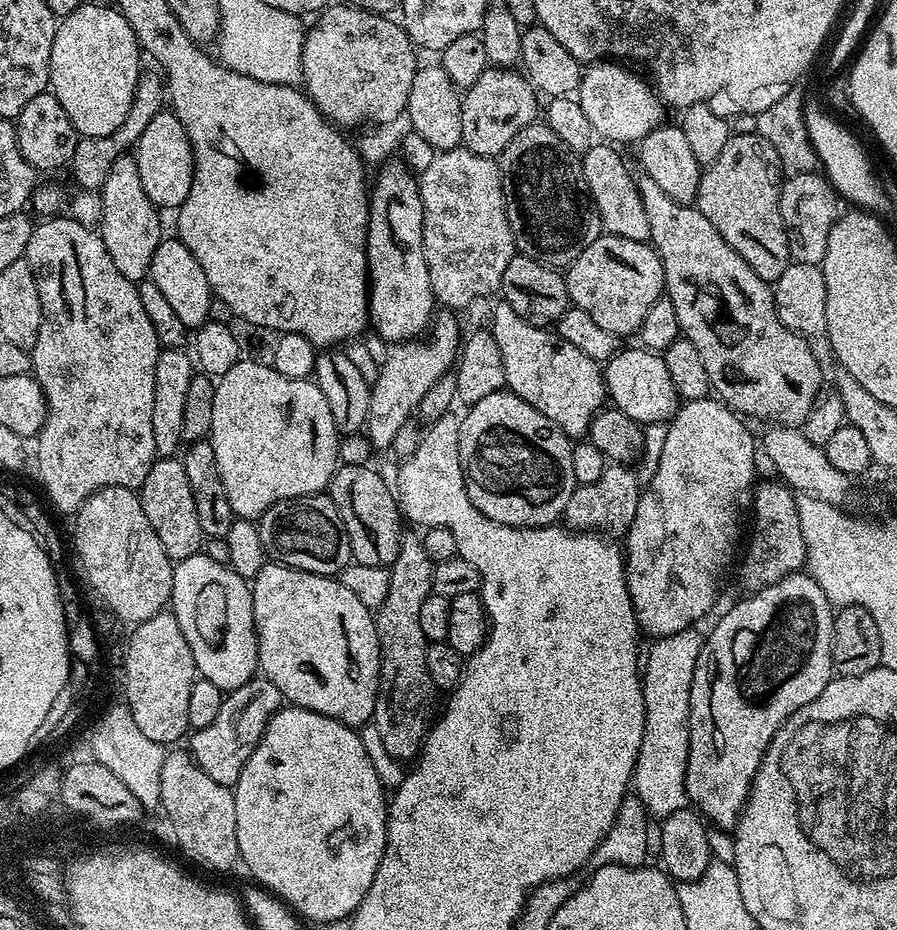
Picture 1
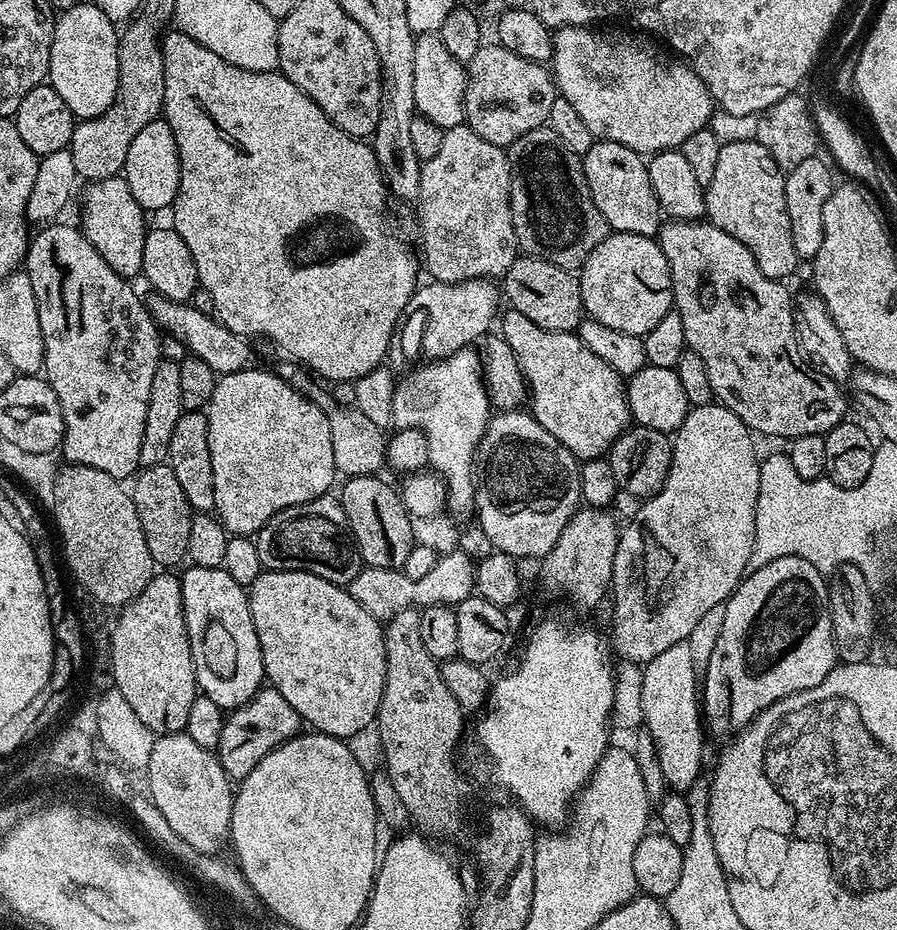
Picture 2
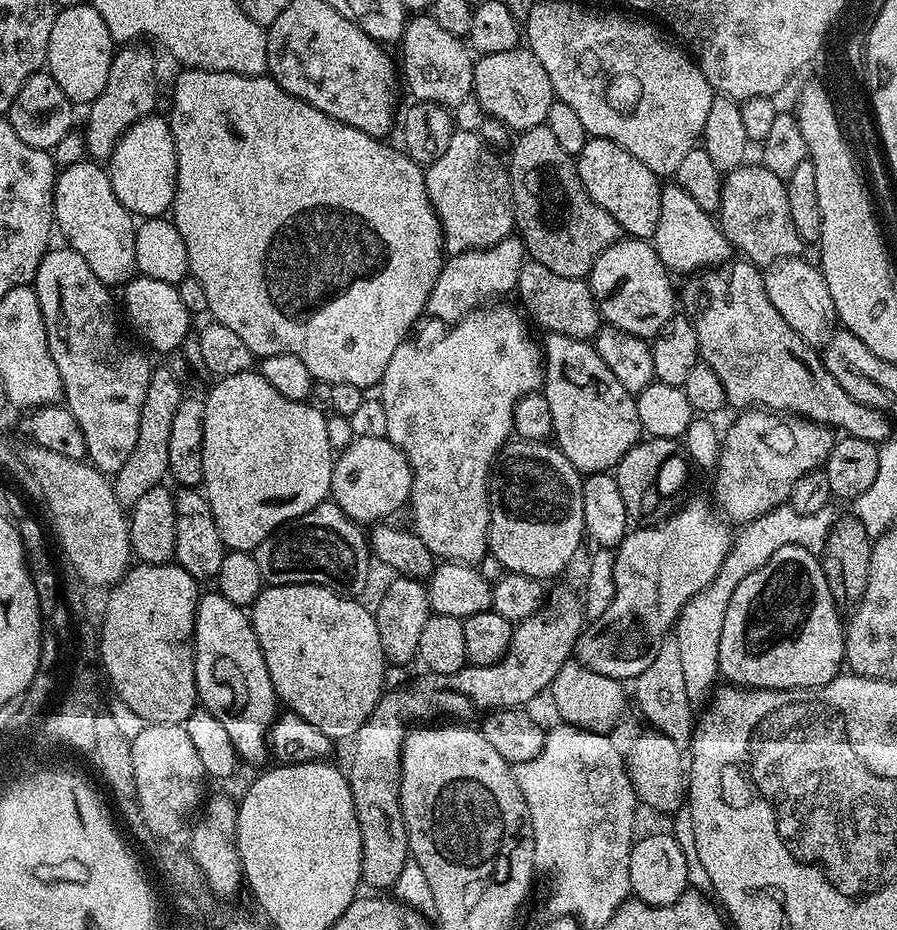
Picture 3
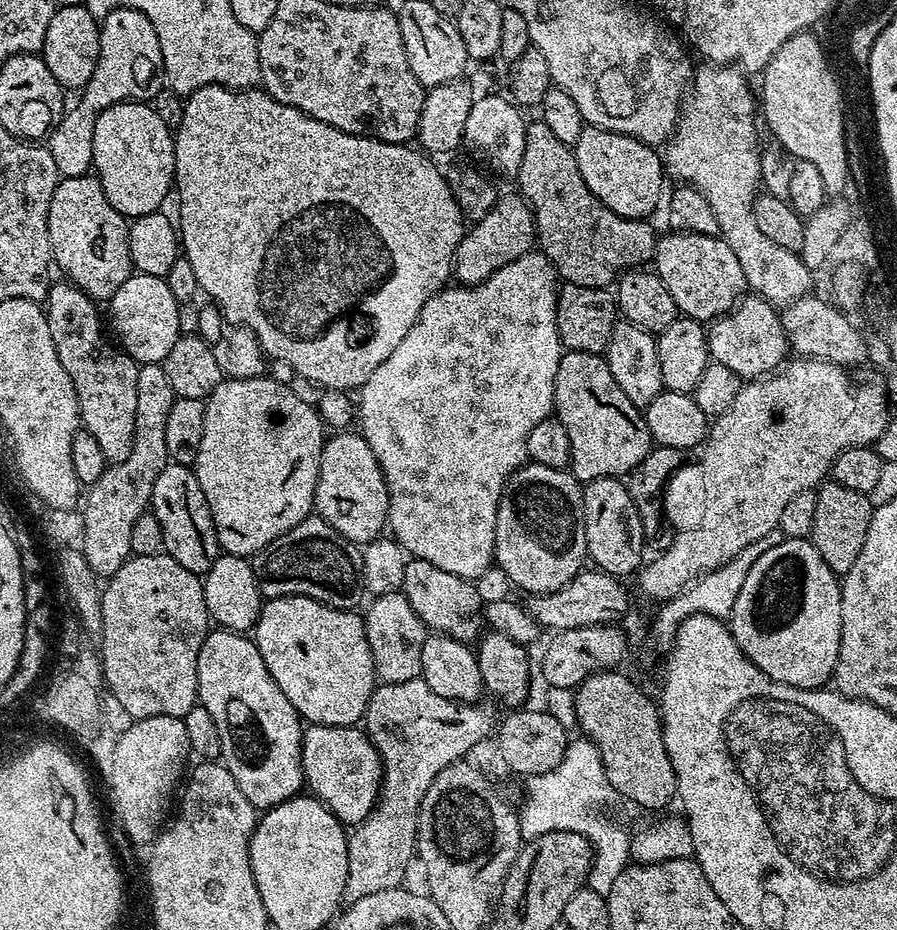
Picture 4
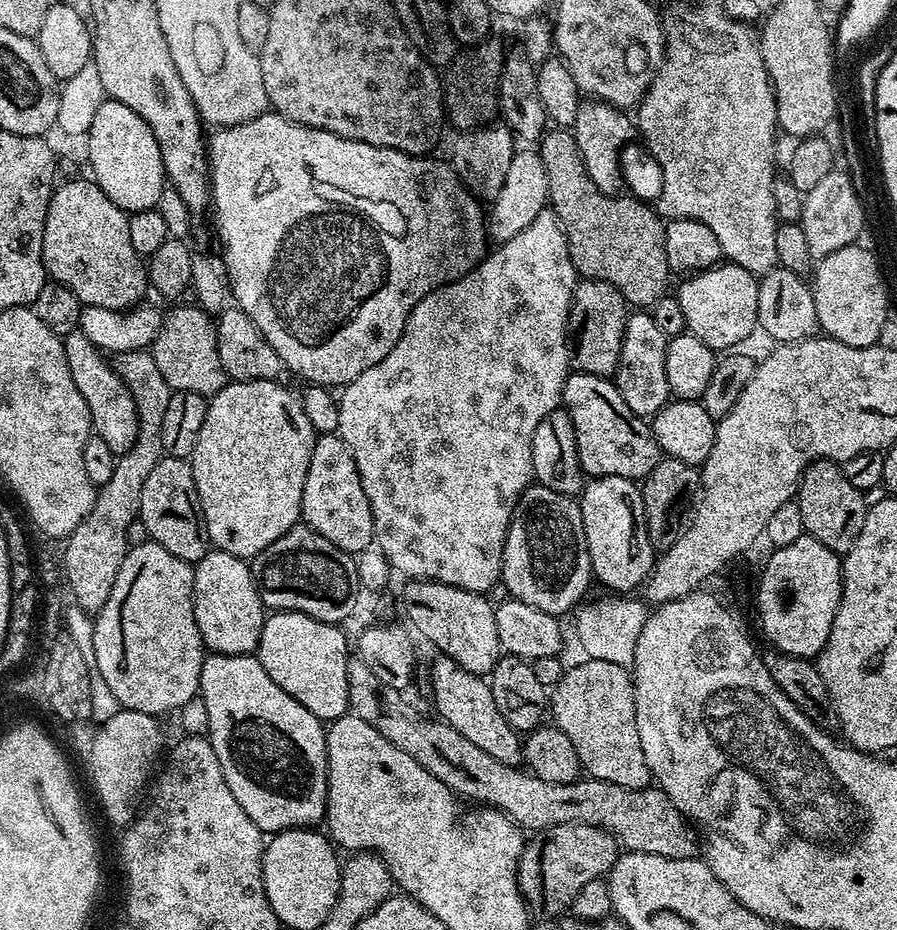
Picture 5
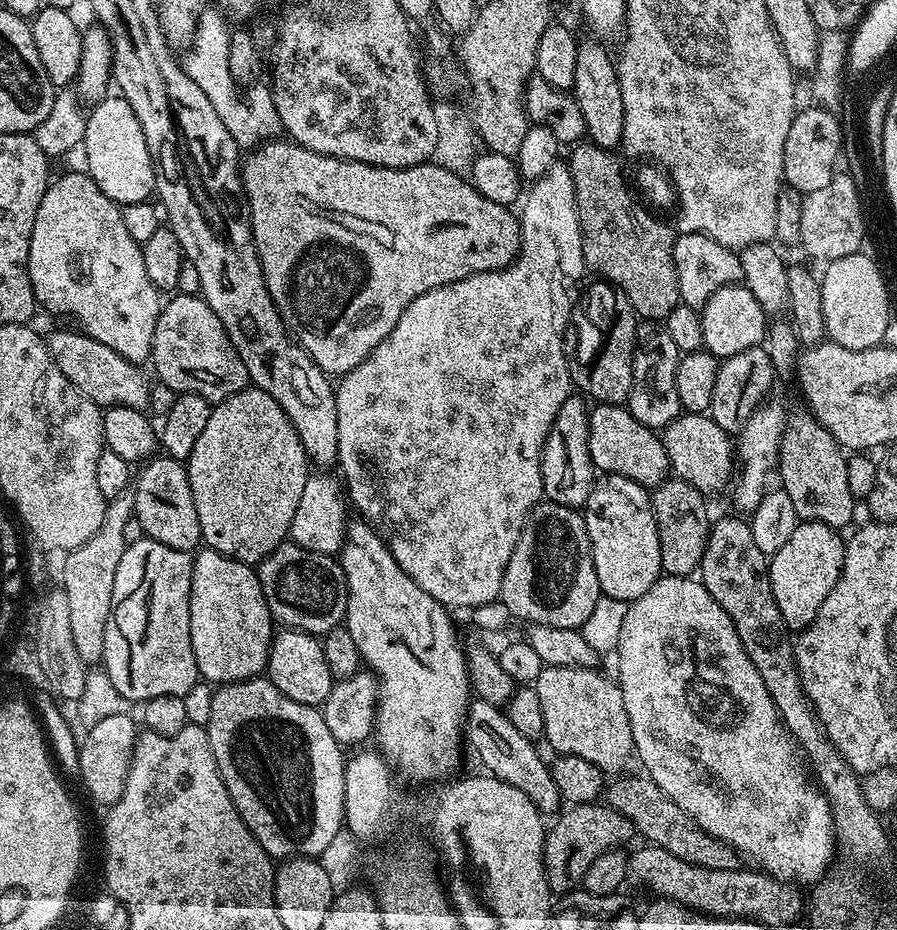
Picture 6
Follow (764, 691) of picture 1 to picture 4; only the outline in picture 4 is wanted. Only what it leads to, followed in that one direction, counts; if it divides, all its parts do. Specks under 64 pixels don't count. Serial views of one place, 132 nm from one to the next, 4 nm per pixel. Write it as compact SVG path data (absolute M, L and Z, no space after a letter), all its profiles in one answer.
M811 539L784 541L762 554L746 574L746 582L738 593L730 617L730 627L742 654L774 682L795 688L820 690L833 679L838 662L842 638L841 581L836 573L822 562L822 554L812 545Z

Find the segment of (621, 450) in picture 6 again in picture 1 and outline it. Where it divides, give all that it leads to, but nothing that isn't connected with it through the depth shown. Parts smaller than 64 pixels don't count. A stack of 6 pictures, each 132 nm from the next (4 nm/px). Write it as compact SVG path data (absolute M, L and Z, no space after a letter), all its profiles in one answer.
M503 302L492 312L490 331L502 354L502 370L507 391L530 402L538 414L546 414L570 438L584 438L588 428L608 400L601 365L566 342L555 330L531 324L514 306Z

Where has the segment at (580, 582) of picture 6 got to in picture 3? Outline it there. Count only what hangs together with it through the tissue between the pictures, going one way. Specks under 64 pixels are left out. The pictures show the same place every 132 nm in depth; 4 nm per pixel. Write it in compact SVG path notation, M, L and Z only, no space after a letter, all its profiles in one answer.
M509 439L496 454L494 467L488 478L488 547L490 556L504 572L526 574L541 582L548 582L576 556L580 543L586 540L581 473L564 457L555 443L542 440Z

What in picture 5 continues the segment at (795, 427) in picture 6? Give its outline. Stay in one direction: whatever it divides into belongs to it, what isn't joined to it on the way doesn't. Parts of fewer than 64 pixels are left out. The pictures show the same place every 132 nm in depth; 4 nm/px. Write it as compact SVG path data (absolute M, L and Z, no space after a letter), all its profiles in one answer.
M815 460L805 470L796 489L794 503L802 510L805 533L813 536L830 551L843 554L854 546L858 534L862 534L862 522L868 513L864 493L846 482L843 467L835 460Z

